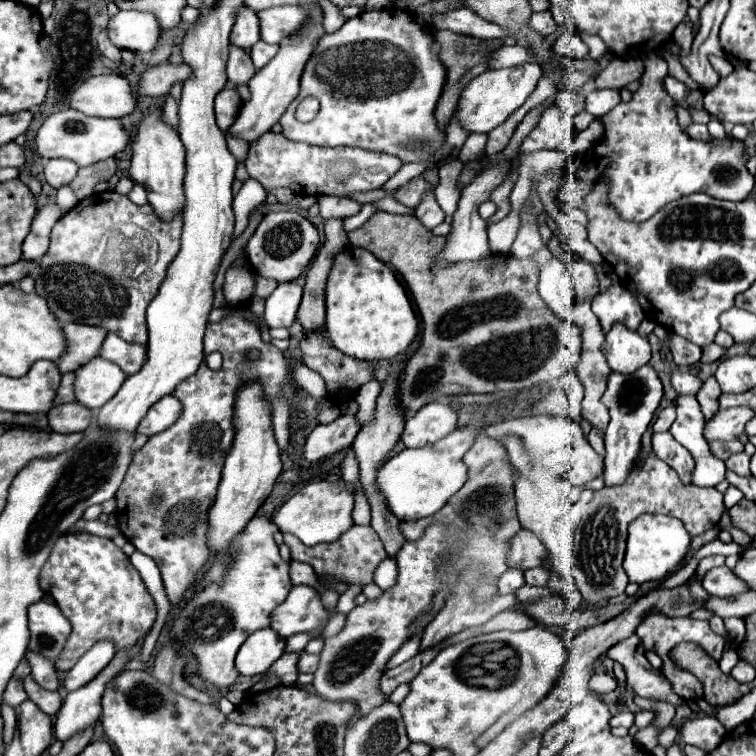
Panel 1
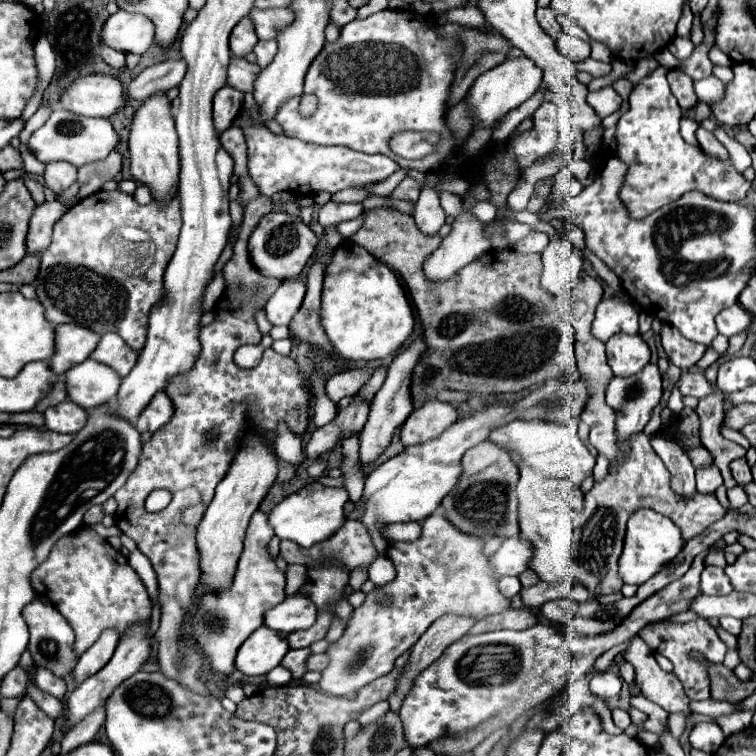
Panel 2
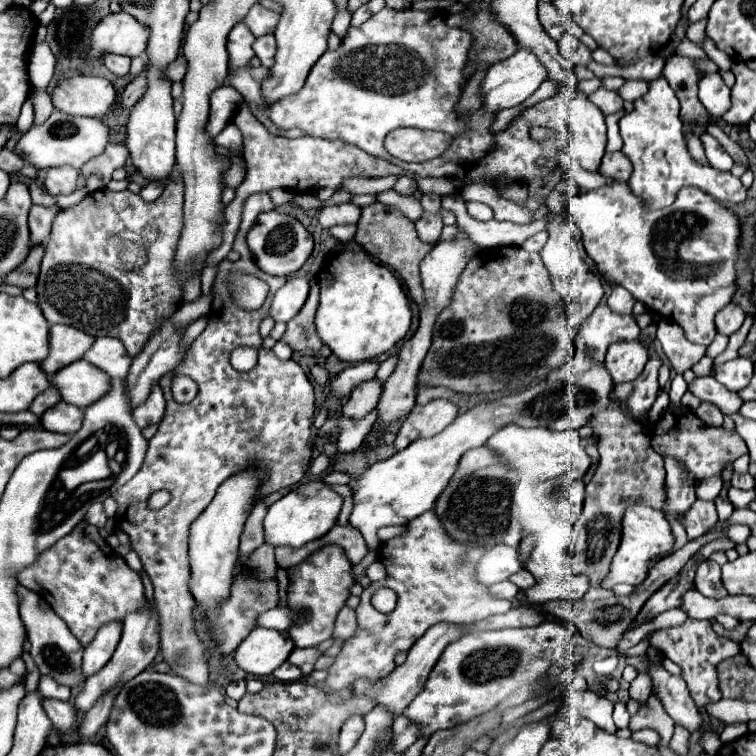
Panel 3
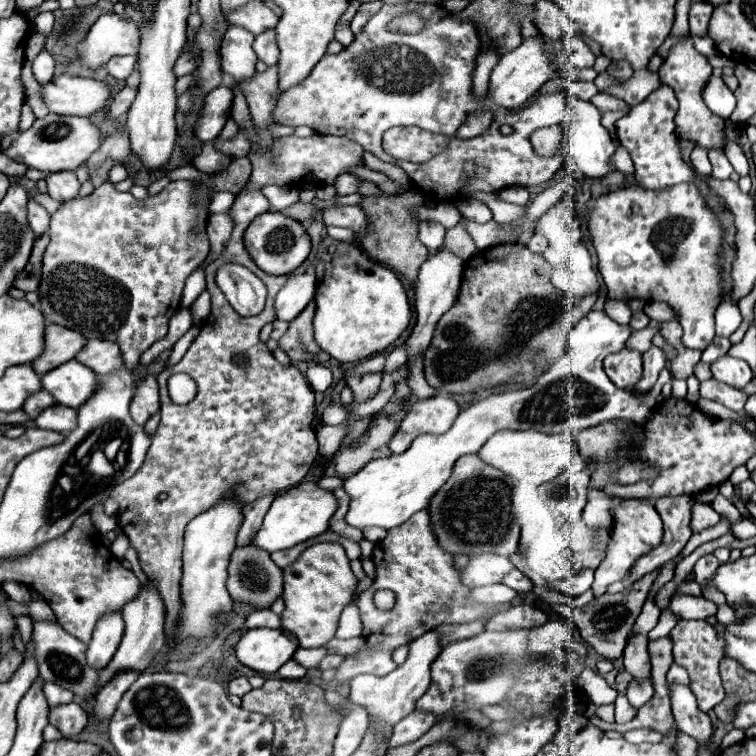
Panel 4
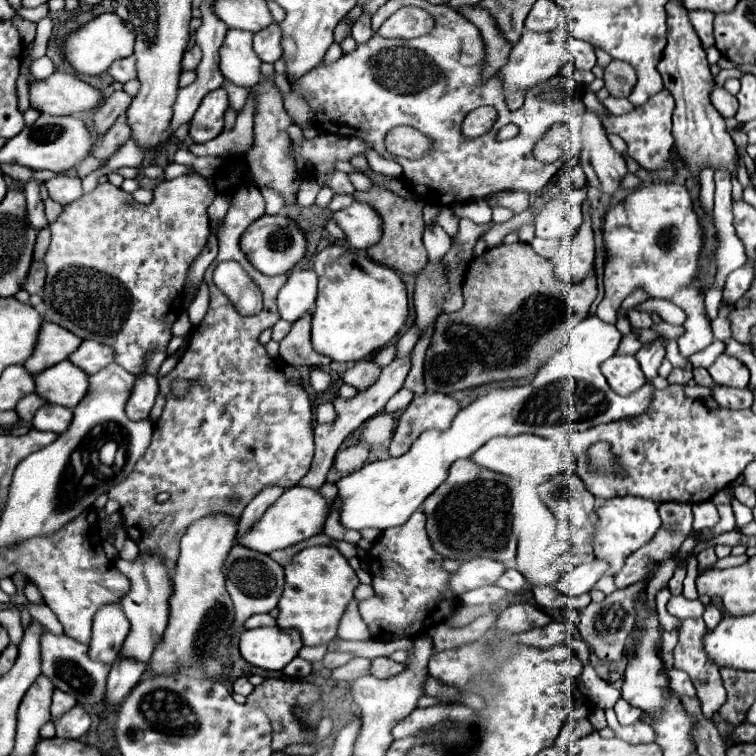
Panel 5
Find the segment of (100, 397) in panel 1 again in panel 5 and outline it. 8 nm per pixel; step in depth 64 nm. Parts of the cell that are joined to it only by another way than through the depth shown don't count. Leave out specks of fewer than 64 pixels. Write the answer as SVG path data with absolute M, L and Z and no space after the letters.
M64 360L36 376L36 392L52 404L76 408L88 392L88 374Z

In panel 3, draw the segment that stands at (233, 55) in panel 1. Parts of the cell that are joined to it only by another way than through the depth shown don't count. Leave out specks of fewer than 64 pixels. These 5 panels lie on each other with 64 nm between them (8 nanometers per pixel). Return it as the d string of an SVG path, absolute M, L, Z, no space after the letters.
M254 66L236 68L236 70L230 70L230 86L234 86L244 96L244 100L256 102L262 108L266 108L264 102L260 100L260 84L266 76L268 76L268 70L262 66L258 66L258 68L254 68Z

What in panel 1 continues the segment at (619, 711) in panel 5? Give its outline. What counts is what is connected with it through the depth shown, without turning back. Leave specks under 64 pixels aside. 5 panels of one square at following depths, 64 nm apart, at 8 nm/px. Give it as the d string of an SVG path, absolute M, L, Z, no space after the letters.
M620 712L620 714L614 714L610 718L610 726L616 728L616 726L624 726L624 728L630 728L634 724L634 714L632 712Z

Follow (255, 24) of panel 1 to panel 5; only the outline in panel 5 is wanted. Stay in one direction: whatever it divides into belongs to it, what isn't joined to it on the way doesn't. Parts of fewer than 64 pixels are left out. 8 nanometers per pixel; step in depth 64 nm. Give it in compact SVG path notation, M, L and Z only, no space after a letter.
M228 30L220 48L220 72L244 88L260 82L260 58L252 50L252 32Z

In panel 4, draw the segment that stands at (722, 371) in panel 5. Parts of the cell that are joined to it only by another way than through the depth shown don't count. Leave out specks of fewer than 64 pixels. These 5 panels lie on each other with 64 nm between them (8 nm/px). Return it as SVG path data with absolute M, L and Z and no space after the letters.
M722 356L712 364L712 376L732 388L744 388L752 380L752 370L744 360L732 358L732 356Z

